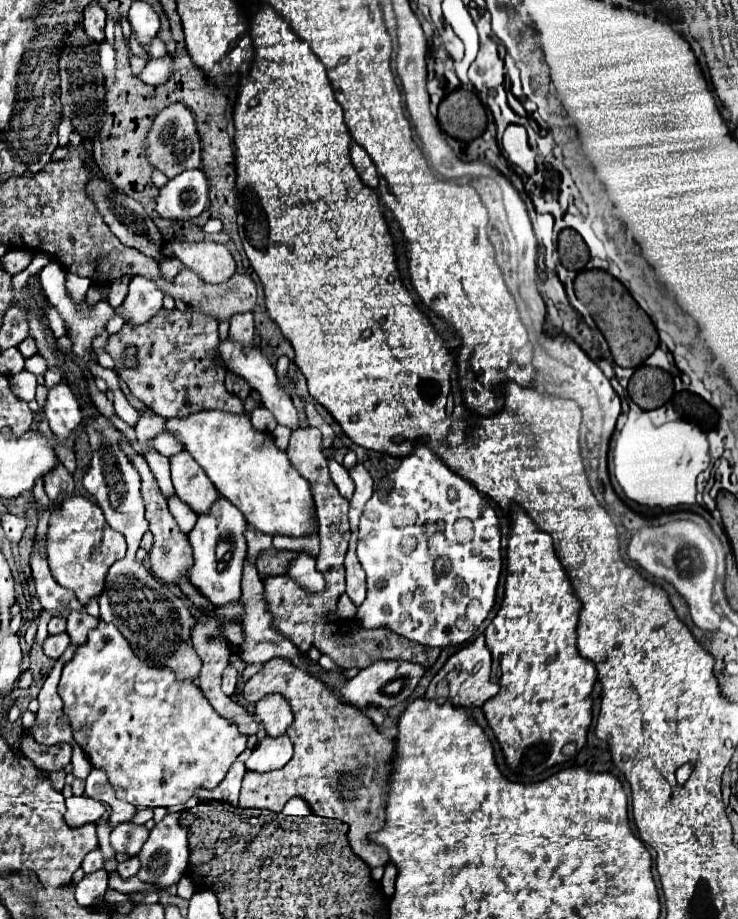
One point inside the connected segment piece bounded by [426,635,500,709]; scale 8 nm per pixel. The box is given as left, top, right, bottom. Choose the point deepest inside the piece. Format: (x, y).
(467, 672)

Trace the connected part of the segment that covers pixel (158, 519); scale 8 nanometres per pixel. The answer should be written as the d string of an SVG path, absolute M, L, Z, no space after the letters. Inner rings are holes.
M124 435L120 439L120 449L126 451L130 461L134 463L134 469L142 477L142 489L140 491L142 491L142 499L146 503L146 521L152 521L150 531L154 533L156 539L168 539L168 525L176 525L176 521L174 521L174 517L170 515L170 511L166 507L166 501L164 501L164 495L160 493L156 477L152 475L152 471L150 471L148 463L144 461L144 457L134 451L134 447L130 445L130 441Z

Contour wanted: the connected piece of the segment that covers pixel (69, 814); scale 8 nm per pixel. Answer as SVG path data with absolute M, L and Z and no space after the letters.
M72 795L70 799L66 799L66 807L68 807L68 811L66 811L64 819L70 827L80 827L84 823L96 823L106 813L102 803L82 797L82 795L80 797Z

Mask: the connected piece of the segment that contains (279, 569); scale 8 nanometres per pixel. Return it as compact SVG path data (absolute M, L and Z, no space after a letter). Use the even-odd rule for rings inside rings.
M274 547L270 551L264 551L256 561L260 577L286 573L286 567L288 567L290 559L294 559L294 555L298 555L298 553L294 553L294 551L276 551Z

